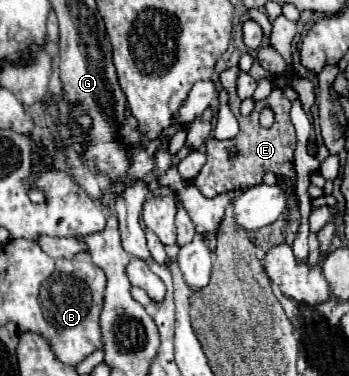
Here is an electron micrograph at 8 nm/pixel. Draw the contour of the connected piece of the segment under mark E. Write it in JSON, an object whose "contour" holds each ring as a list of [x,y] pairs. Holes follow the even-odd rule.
{"contour":[[[230,67],[220,73],[220,83],[226,89],[226,93],[230,95],[230,109],[240,123],[240,133],[234,139],[236,145],[232,145],[232,139],[228,139],[228,141],[208,139],[206,141],[206,149],[208,149],[206,165],[202,167],[202,171],[196,177],[196,187],[206,197],[214,197],[218,193],[238,189],[238,187],[260,185],[262,175],[266,171],[278,173],[282,177],[292,177],[292,173],[294,173],[296,133],[294,133],[294,125],[290,121],[290,101],[286,97],[284,99],[264,99],[264,101],[256,103],[254,111],[248,117],[242,117],[240,115],[240,97],[236,93],[238,75],[240,75],[238,67]],[[264,107],[270,107],[274,111],[274,125],[270,129],[262,129],[262,125],[260,125],[260,111]]]}

